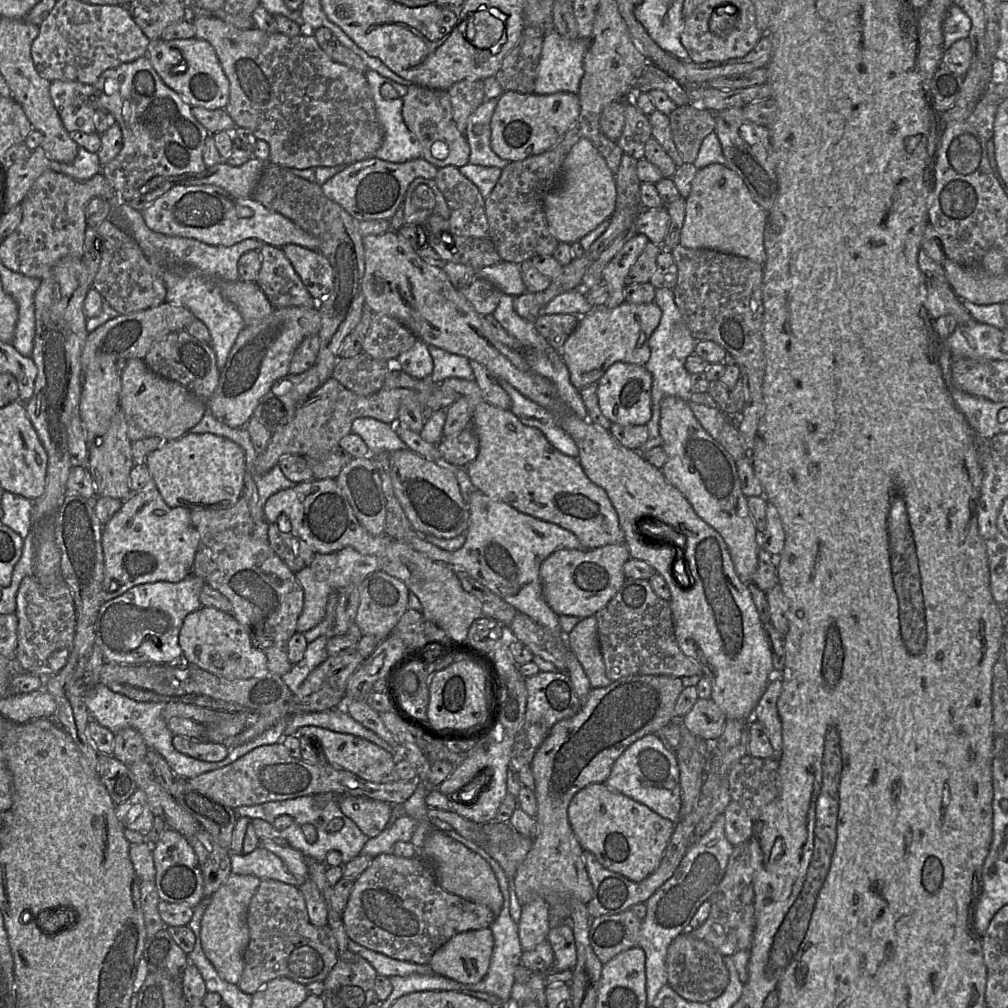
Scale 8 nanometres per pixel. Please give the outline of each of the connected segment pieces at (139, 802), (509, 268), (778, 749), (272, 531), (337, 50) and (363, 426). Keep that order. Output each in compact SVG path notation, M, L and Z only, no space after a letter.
M140 788L128 800L116 806L115 815L124 828L137 831L146 839L155 816L145 792Z
M502 261L477 272L477 278L484 279L504 294L519 296L527 292L522 280L520 264Z
M772 677L754 709L752 718L766 727L773 748L773 756L770 759L773 760L779 760L782 753L782 724L777 709L781 691L782 680L780 677Z
M275 523L268 524L268 544L293 573L310 565L315 554L303 540L291 532L281 532Z
M320 27L311 33L314 35L320 48L335 62L356 69L363 74L369 69L362 58L343 46L329 29Z
M371 417L356 418L351 424L351 433L362 438L368 447L369 455L408 448L395 433L393 424L387 424Z

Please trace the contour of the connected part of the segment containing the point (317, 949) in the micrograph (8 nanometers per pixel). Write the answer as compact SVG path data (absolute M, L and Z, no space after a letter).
M260 880L247 912L249 943L244 969L237 986L251 996L267 982L287 978L304 986L323 982L337 962L336 942L327 926L315 927L308 918L305 901L297 887L276 880Z

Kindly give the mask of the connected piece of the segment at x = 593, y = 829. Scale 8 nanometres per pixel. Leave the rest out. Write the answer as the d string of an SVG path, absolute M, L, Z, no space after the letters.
M593 783L579 791L569 804L568 819L584 851L593 854L604 868L634 882L642 881L660 865L676 825L606 783Z

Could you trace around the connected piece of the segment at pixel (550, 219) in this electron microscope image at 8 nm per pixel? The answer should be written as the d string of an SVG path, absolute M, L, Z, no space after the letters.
M580 139L563 162L561 183L545 197L544 210L551 234L559 241L572 244L593 231L615 211L616 185L603 156L588 139Z

